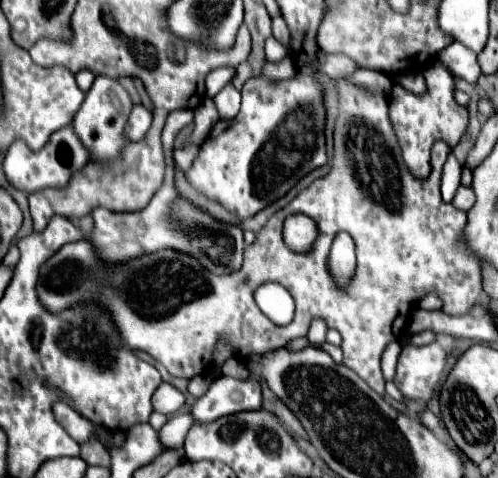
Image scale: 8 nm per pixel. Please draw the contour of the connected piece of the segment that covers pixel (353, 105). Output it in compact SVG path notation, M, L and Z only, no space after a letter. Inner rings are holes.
M339 81L339 119L335 123L335 157L331 171L315 179L307 189L303 189L289 205L279 209L269 217L265 227L257 233L253 245L245 247L241 269L231 275L209 275L209 271L195 261L193 257L179 253L175 249L161 249L151 255L143 255L139 259L127 261L117 269L109 269L99 263L93 247L87 241L67 243L63 245L49 261L41 267L41 277L37 283L39 299L45 309L51 313L59 313L65 307L71 307L81 301L99 301L111 313L119 333L131 349L139 349L149 353L153 359L163 363L163 367L173 377L193 379L201 375L211 361L213 347L221 335L225 335L235 351L235 357L247 359L249 355L283 349L289 341L297 337L305 337L309 331L309 323L315 317L321 317L331 329L337 329L343 337L343 355L345 365L353 369L365 383L371 385L379 395L385 393L385 379L381 375L381 353L387 343L397 339L397 317L407 319L411 313L411 305L421 301L431 289L435 289L443 299L443 311L449 315L467 313L481 295L481 273L477 261L469 257L469 249L465 249L465 239L461 237L461 229L465 229L467 213L459 211L455 205L443 203L439 183L443 163L449 155L450 148L443 141L436 141L431 149L431 175L427 179L415 179L399 153L399 143L389 123L389 103L381 95L363 93L353 85ZM307 211L309 217L317 223L317 239L307 253L293 253L287 249L283 241L283 221L285 217ZM339 231L347 231L355 241L357 251L357 271L345 293L333 287L331 275L327 271L327 255L333 243L333 237ZM269 281L281 283L295 301L295 319L279 327L271 323L257 307L253 299L253 291Z

